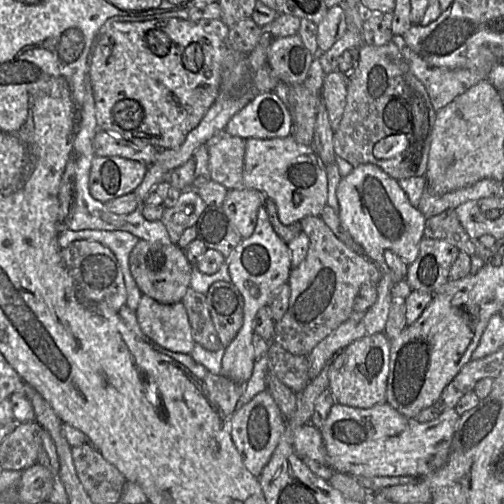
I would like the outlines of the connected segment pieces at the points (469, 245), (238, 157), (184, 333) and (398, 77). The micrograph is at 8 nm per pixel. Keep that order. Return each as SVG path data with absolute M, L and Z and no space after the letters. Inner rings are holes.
M455 209L446 210L426 219L424 237L445 240L468 255L478 256L487 262L492 249L482 246L478 239L471 238L460 223Z
M221 130L207 141L206 146L211 180L228 190L243 187L246 141Z
M142 294L135 314L142 332L158 345L170 351L184 354L190 354L193 350L196 342L192 336L187 311L181 302L162 304Z
M398 39L382 46L364 43L359 47L358 67L347 81L346 105L339 127L334 131L336 156L353 167L377 165L396 180L425 176L436 114L425 86L404 59ZM399 133L407 136L406 150L394 158L375 158L374 145L387 136Z

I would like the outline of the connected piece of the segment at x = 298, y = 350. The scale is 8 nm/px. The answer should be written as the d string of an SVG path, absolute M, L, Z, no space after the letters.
M307 216L300 221L302 226L302 231L309 237L310 244L307 256L305 259L297 266L292 268L287 284L290 287L290 298L289 305L284 316L276 322L275 324L275 334L272 342L279 344L288 352L294 355L307 356L313 348L320 343L324 338L326 338L332 331L334 331L337 327L339 327L345 320L349 318L349 316L354 312L353 304L354 299L363 284L366 283L374 283L377 284L381 278L381 271L376 264L371 262L364 255L360 255L349 248L344 242L342 242L328 227L328 225L323 221L320 216Z

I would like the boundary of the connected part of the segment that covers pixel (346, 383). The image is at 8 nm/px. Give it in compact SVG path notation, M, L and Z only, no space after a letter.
M384 332L366 335L335 356L328 372L328 387L336 403L368 409L385 402L390 368L390 342Z

